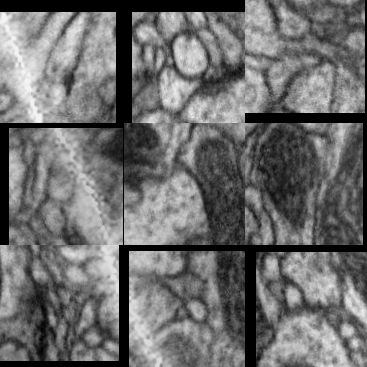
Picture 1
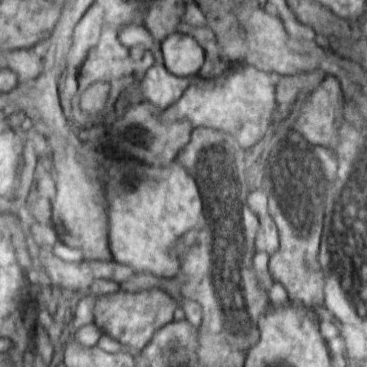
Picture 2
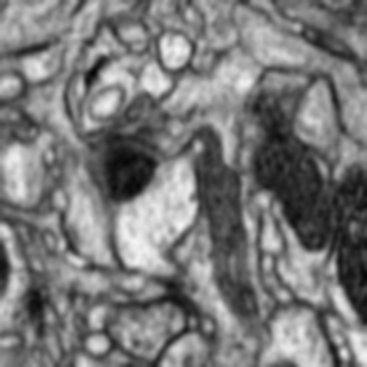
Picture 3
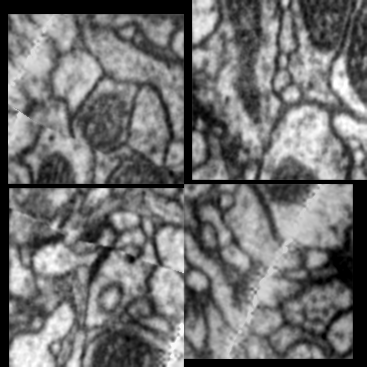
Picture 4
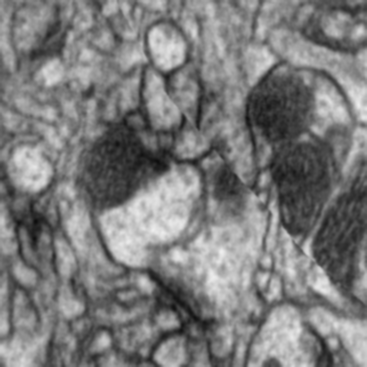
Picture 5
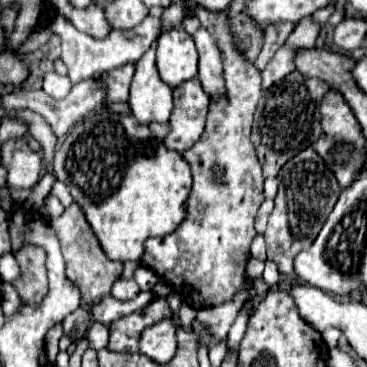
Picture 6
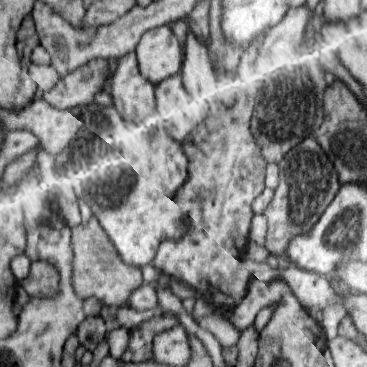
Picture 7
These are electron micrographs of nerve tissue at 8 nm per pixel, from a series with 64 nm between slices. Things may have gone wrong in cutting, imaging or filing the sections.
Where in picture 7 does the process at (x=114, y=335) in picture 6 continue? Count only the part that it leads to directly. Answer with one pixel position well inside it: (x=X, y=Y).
(x=141, y=340)

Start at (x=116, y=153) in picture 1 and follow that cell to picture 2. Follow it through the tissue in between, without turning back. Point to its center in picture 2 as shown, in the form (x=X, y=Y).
(x=140, y=133)

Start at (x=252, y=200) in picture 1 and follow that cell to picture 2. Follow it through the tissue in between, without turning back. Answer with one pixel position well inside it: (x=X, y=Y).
(x=257, y=200)

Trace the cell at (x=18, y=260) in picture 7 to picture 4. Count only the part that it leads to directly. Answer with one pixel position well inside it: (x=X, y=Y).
(x=198, y=283)

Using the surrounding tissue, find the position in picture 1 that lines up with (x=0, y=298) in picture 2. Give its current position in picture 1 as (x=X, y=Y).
(x=6, y=298)

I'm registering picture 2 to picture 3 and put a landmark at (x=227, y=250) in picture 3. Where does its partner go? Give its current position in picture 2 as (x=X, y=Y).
(x=226, y=247)

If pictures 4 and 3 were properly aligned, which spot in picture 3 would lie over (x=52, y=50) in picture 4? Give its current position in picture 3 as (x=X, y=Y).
(x=220, y=43)

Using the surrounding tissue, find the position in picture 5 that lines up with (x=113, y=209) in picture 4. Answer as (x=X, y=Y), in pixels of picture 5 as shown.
(x=122, y=27)

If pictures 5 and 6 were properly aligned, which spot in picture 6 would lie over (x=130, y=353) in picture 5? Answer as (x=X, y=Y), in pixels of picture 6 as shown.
(x=120, y=345)

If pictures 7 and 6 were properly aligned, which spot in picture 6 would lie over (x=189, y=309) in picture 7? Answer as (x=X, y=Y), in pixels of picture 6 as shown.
(x=173, y=304)

